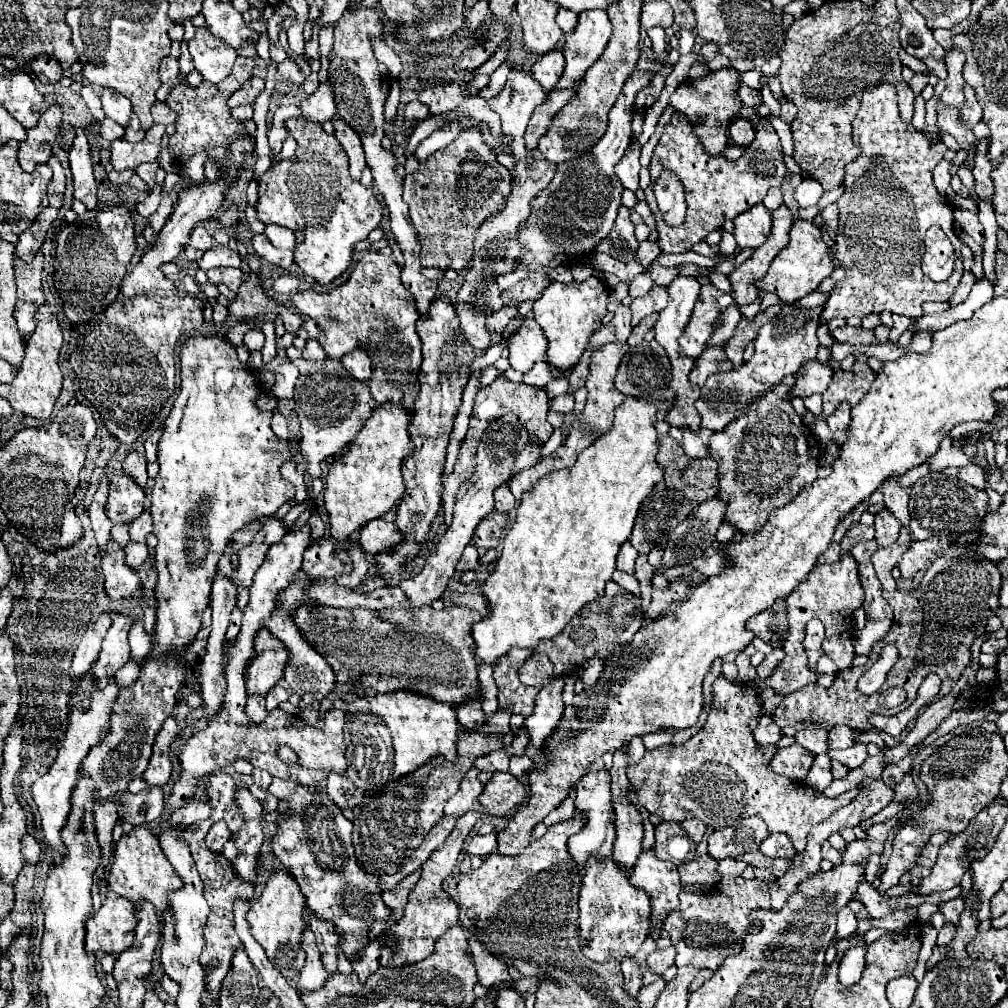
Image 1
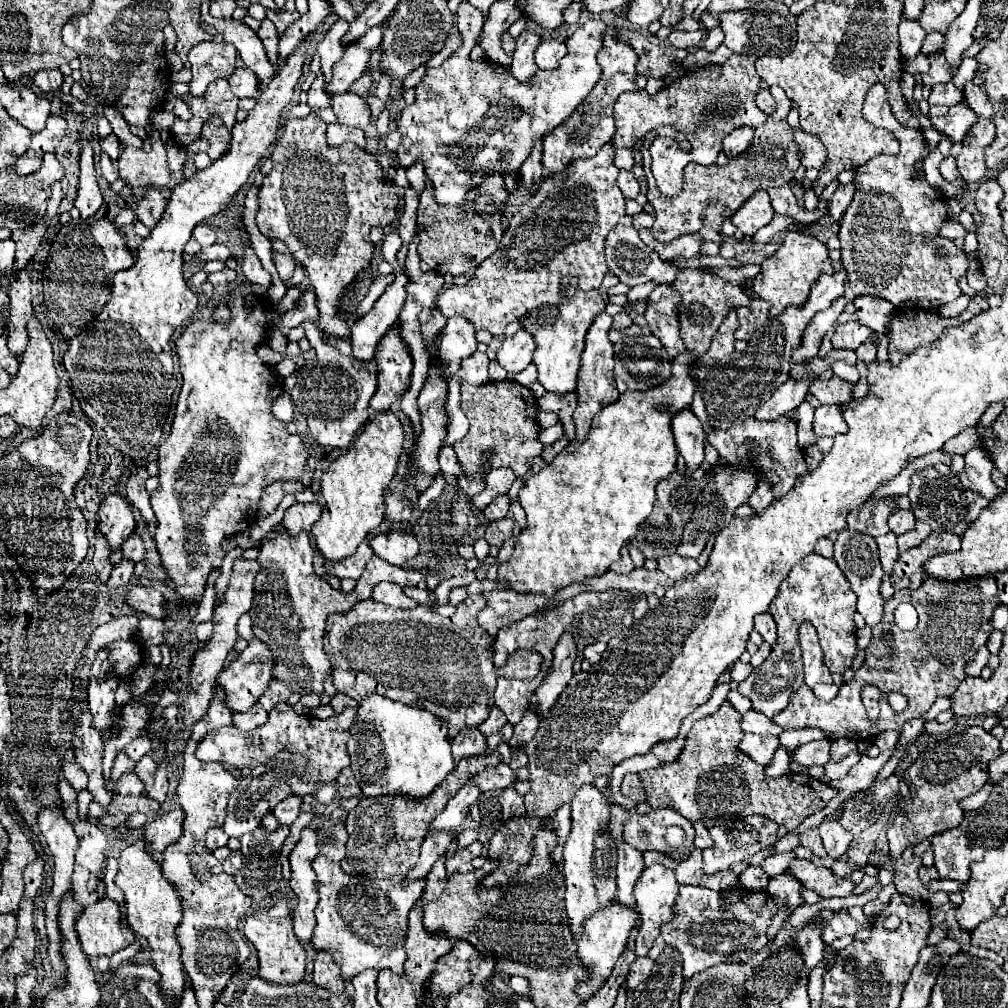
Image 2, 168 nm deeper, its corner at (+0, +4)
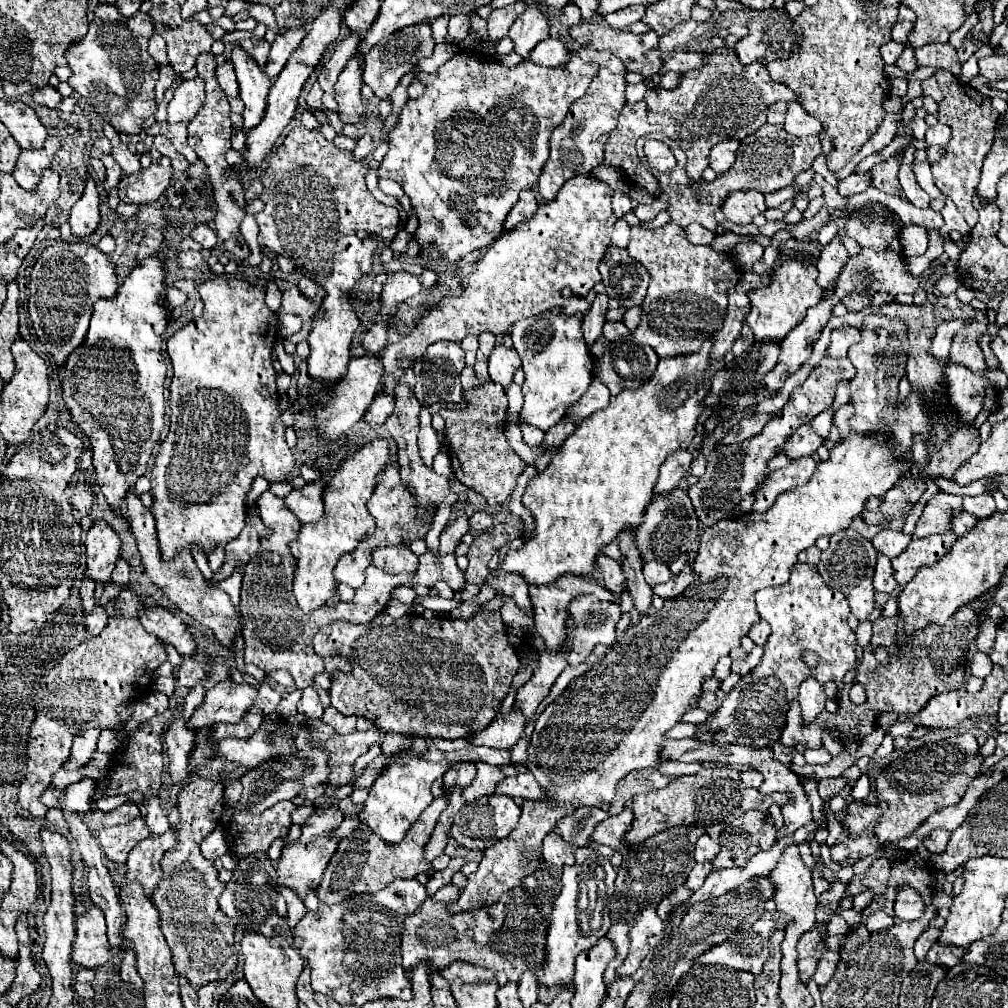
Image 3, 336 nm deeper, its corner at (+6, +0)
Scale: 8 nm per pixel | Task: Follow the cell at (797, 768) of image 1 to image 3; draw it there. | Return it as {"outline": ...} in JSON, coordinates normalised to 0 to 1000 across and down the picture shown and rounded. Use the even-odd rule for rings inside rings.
{"outline":[[[813,741],[813,743],[802,743],[798,747],[800,751],[800,757],[806,757],[806,759],[817,759],[825,753],[825,749],[819,745],[819,741]]]}

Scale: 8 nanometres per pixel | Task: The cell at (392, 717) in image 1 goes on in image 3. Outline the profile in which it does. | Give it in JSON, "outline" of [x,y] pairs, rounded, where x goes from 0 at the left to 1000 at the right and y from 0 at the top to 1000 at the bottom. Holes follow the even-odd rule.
{"outline":[[[407,731],[407,733],[409,733],[409,743],[389,751],[389,757],[385,759],[385,763],[367,781],[367,791],[361,797],[361,805],[355,809],[357,814],[369,826],[379,830],[379,834],[387,838],[399,834],[403,824],[415,813],[415,809],[429,797],[431,791],[427,787],[427,781],[444,763],[444,759],[427,757],[417,751],[417,747],[423,745],[423,737],[419,731]]]}

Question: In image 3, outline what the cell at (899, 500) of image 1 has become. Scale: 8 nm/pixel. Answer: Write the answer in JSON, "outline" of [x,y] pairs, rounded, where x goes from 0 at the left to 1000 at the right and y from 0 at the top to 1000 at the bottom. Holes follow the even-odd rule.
{"outline":[[[875,525],[871,531],[865,533],[865,541],[873,551],[879,551],[881,555],[891,553],[903,539],[905,533],[897,531],[895,527],[887,527],[887,525]]]}

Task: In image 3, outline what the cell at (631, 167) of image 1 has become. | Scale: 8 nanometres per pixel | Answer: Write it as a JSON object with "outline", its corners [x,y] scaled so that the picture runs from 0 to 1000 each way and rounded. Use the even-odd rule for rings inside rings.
{"outline":[[[611,189],[609,195],[607,195],[607,209],[611,215],[619,215],[621,211],[627,209],[627,201],[625,201],[625,195],[621,191],[615,191]]]}

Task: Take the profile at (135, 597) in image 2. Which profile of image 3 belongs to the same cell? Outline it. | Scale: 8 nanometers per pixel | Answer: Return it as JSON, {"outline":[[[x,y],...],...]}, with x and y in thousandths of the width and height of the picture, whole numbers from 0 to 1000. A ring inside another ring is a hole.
{"outline":[[[145,602],[139,608],[139,616],[149,630],[171,640],[179,650],[190,652],[194,648],[194,638],[190,634],[190,628],[179,616],[179,612],[171,610],[169,606],[161,602]]]}

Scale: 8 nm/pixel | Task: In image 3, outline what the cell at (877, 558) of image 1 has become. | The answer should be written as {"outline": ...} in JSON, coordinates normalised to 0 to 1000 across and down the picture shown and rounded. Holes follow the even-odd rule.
{"outline":[[[931,489],[917,503],[915,513],[909,519],[909,533],[919,533],[925,529],[937,529],[943,524],[943,516],[955,506],[955,493]]]}

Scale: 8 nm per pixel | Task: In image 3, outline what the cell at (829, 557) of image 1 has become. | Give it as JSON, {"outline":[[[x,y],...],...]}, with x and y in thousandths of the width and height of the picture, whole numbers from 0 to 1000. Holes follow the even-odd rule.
{"outline":[[[806,541],[806,543],[802,543],[800,547],[792,549],[792,559],[802,559],[802,561],[810,563],[812,557],[813,557],[813,545],[812,545],[810,541]]]}

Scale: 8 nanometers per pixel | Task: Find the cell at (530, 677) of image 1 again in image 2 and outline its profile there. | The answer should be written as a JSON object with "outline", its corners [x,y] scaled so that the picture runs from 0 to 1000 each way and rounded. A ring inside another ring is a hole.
{"outline":[[[464,590],[462,596],[452,602],[452,608],[450,608],[448,612],[437,612],[437,610],[429,608],[429,604],[427,604],[425,600],[415,600],[415,602],[411,602],[411,604],[391,604],[391,602],[379,600],[379,598],[371,596],[371,594],[365,594],[365,596],[357,596],[354,598],[342,610],[327,610],[323,618],[321,644],[327,654],[327,658],[329,658],[328,671],[333,686],[335,686],[335,688],[341,688],[341,689],[345,689],[345,691],[349,691],[349,693],[353,693],[353,695],[361,693],[365,688],[377,688],[377,689],[381,689],[381,691],[385,691],[385,693],[391,693],[391,695],[397,695],[397,697],[403,697],[403,699],[409,699],[409,701],[425,703],[425,705],[431,707],[433,711],[444,713],[444,721],[446,721],[444,733],[452,731],[452,727],[456,727],[458,723],[476,719],[476,717],[484,711],[486,703],[490,701],[490,691],[488,691],[488,688],[490,688],[490,682],[492,682],[492,672],[494,672],[496,668],[502,670],[502,672],[508,672],[508,674],[530,674],[532,670],[538,668],[538,658],[540,658],[540,654],[536,652],[536,648],[528,648],[528,646],[524,646],[524,644],[514,644],[514,646],[506,652],[506,656],[502,658],[502,662],[500,662],[498,666],[492,666],[490,660],[488,660],[488,648],[484,646],[484,642],[488,642],[488,634],[486,634],[486,630],[482,628],[482,624],[478,624],[478,622],[472,618],[472,608],[474,608],[480,600],[482,600],[482,596],[480,596],[478,590]]]}

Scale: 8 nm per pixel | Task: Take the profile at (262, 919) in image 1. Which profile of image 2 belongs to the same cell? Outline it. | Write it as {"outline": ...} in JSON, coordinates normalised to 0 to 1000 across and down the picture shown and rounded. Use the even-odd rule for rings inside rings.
{"outline":[[[280,890],[266,904],[256,904],[246,908],[242,916],[242,928],[246,934],[252,936],[256,943],[256,953],[258,953],[256,967],[274,977],[292,977],[302,969],[304,963],[304,943],[290,924],[288,896],[290,896],[288,890]]]}

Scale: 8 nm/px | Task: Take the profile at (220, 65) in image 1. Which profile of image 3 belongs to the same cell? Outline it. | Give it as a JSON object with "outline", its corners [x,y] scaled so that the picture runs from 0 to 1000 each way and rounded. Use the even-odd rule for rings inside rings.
{"outline":[[[185,78],[179,86],[175,86],[171,100],[167,102],[167,122],[188,120],[202,102],[202,80],[200,78]]]}

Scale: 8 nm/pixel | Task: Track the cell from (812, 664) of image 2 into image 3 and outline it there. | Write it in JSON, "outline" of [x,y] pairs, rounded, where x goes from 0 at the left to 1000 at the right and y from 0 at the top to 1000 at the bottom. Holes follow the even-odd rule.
{"outline":[[[800,674],[794,680],[794,689],[792,689],[792,697],[796,703],[796,715],[806,717],[812,711],[812,707],[817,705],[819,693],[821,691],[819,691],[815,680],[810,674]]]}

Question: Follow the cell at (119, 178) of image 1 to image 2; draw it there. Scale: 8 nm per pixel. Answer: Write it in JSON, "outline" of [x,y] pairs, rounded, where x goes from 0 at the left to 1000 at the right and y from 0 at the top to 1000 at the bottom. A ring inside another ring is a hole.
{"outline":[[[101,151],[99,155],[99,166],[101,175],[110,183],[118,177],[118,172],[114,162],[109,156]]]}

